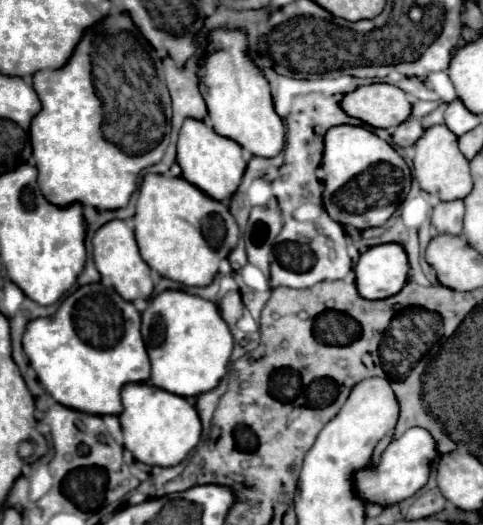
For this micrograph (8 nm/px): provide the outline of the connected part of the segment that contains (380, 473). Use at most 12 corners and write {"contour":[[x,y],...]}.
{"contour":[[410,427],[378,467],[356,473],[364,501],[400,503],[428,483],[436,441]]}

